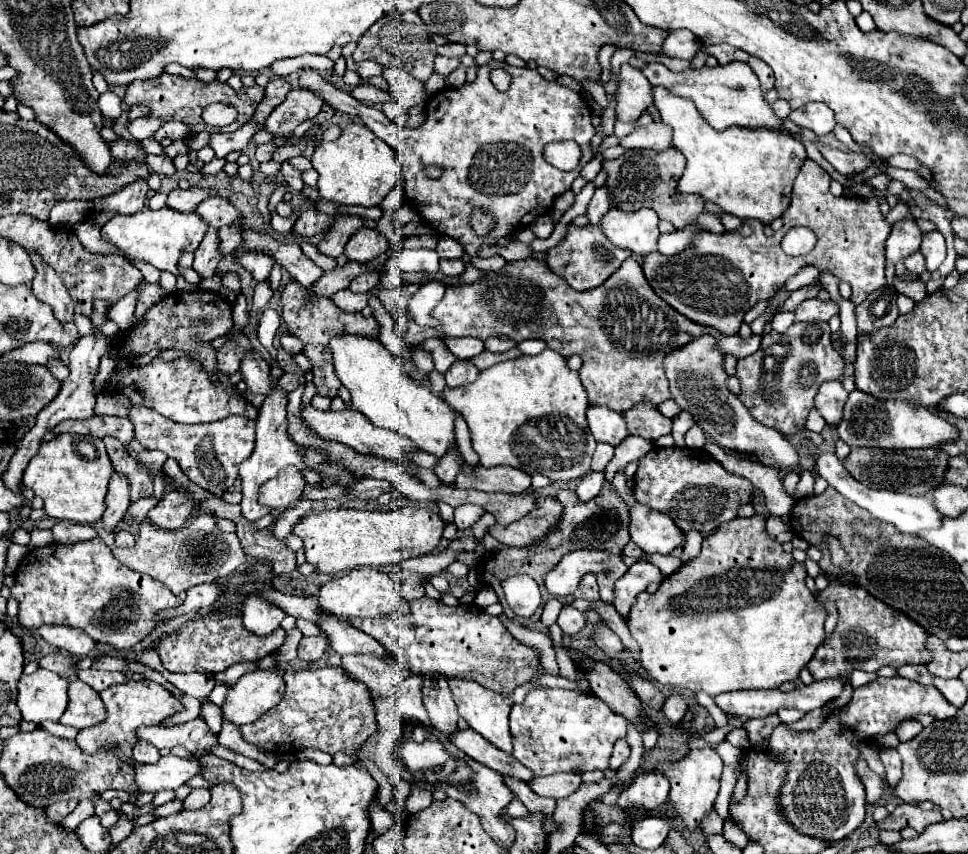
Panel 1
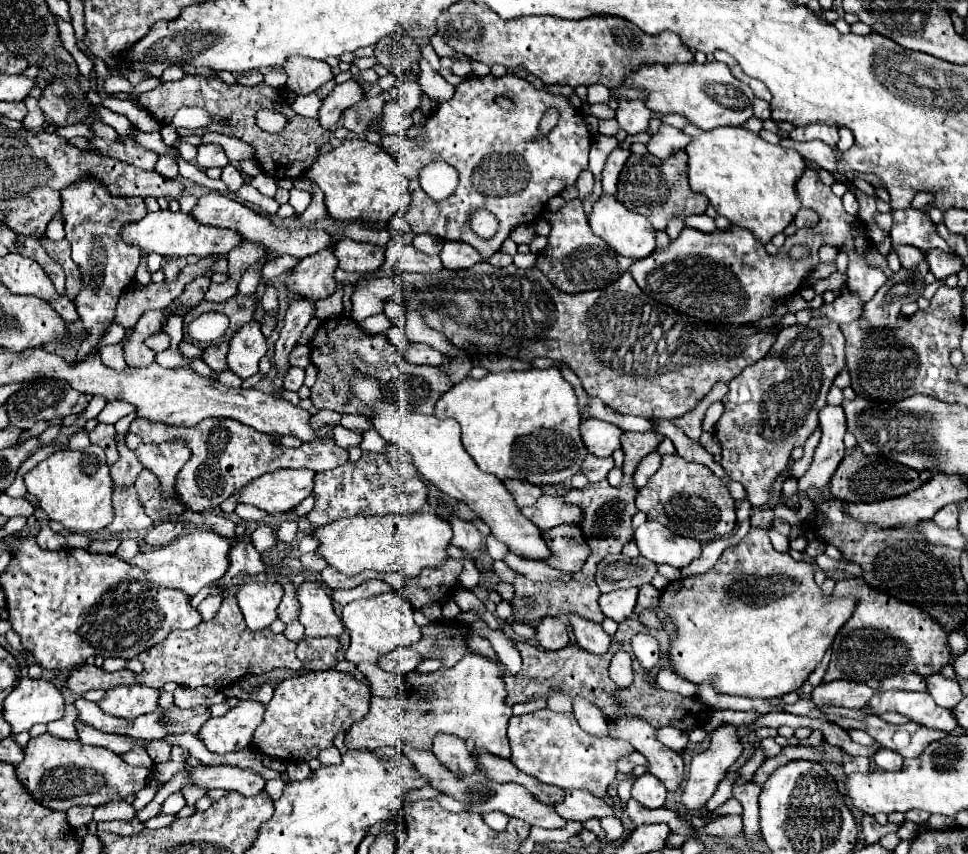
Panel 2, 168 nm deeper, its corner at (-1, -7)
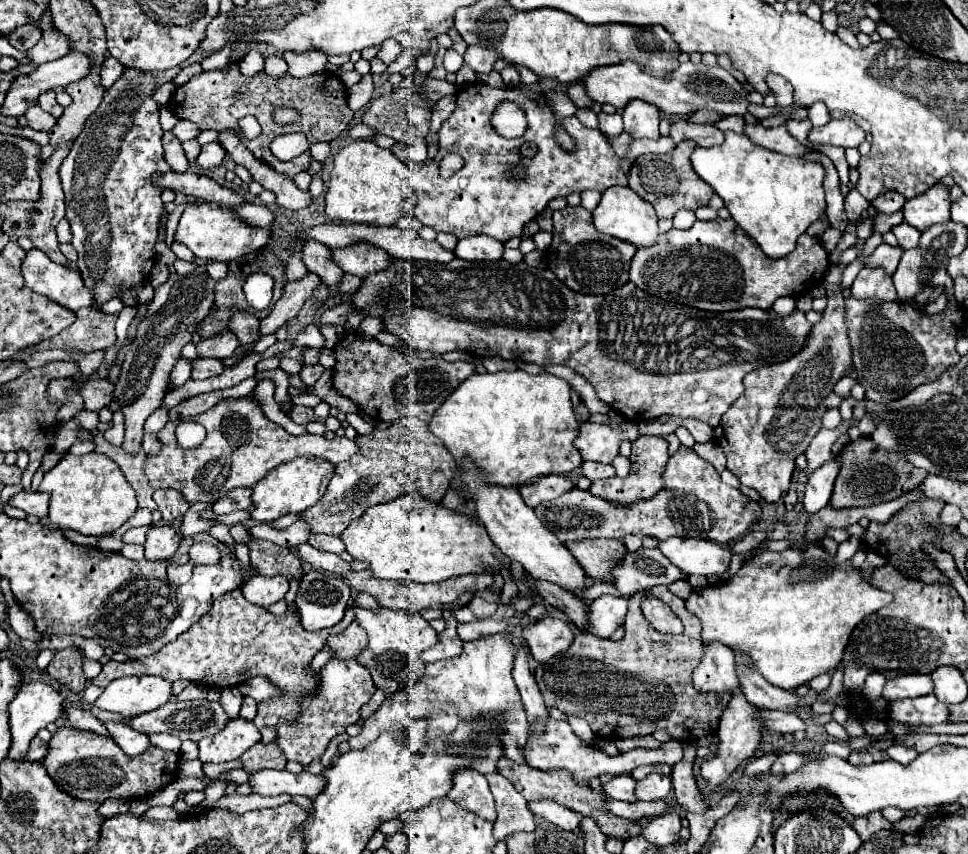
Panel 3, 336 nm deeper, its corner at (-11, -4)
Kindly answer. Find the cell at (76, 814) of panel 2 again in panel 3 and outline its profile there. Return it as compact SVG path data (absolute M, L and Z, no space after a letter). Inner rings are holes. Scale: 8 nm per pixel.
M108 800L108 802L102 802L100 806L100 814L106 818L114 818L128 810L130 810L130 800Z

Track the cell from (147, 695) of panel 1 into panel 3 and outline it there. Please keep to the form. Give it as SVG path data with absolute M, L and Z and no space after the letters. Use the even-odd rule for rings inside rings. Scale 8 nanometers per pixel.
M126 676L114 680L94 706L122 716L136 716L164 706L170 696L170 682L160 676Z

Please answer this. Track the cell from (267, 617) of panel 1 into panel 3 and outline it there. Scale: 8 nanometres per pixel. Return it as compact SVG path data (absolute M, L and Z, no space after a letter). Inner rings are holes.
M252 576L244 586L242 586L242 594L248 602L258 604L268 608L270 604L278 602L284 598L284 594L288 592L288 578L286 576Z

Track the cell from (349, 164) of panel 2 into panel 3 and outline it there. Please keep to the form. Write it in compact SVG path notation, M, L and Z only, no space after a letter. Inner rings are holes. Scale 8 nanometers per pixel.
M370 140L352 142L336 154L324 198L326 216L346 224L394 226L398 218L412 212L416 206L416 194L408 180L408 164L400 162L390 150L384 150Z

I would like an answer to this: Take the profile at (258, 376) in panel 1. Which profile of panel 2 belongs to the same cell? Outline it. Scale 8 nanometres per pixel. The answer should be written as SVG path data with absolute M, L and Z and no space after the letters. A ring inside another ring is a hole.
M256 321L246 323L232 339L228 351L228 367L240 377L248 379L258 373L258 363L266 355L266 337Z

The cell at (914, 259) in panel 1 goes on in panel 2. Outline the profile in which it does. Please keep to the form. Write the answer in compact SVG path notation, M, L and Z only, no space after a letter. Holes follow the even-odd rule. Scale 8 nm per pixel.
M902 245L896 249L898 257L900 257L900 263L904 269L918 269L918 265L922 263L924 259L924 253L920 249L914 249L910 245Z

